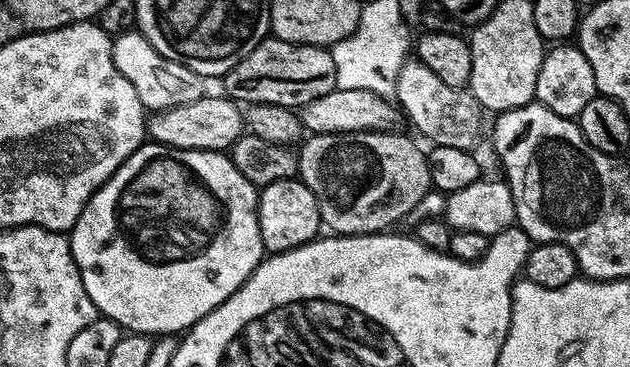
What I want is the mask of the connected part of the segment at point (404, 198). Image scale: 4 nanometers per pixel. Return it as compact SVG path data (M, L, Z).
M338 131L335 135L312 135L308 134L302 140L301 146L298 148L297 154L299 157L299 174L298 178L303 180L305 186L313 193L313 197L317 197L317 205L319 206L319 217L322 226L328 232L336 235L374 235L376 233L386 232L394 225L398 219L407 219L410 216L414 206L417 205L427 191L432 190L431 178L429 177L429 165L427 164L427 156L424 148L419 148L413 140L403 135L387 135L382 132L368 131Z

